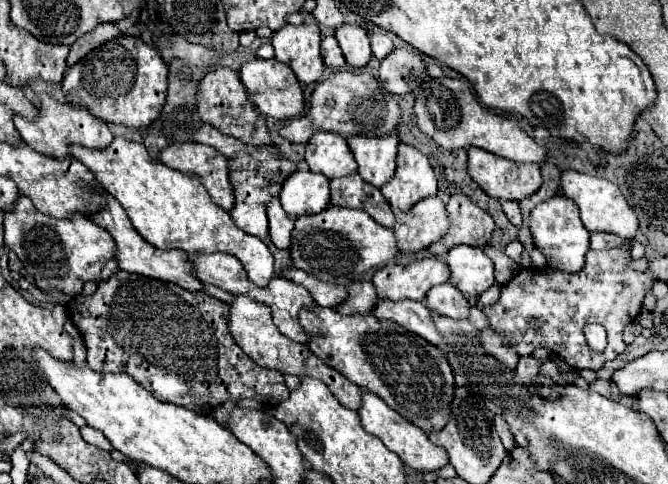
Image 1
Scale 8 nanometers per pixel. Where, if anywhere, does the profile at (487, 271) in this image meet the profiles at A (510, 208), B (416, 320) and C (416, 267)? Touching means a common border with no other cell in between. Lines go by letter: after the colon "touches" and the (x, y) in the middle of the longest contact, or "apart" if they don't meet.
A: apart
B: apart
C: touches (449, 268)

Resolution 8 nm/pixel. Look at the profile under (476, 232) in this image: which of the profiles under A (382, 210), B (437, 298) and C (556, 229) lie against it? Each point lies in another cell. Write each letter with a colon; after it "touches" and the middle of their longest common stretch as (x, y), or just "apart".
A: apart
B: apart
C: apart

